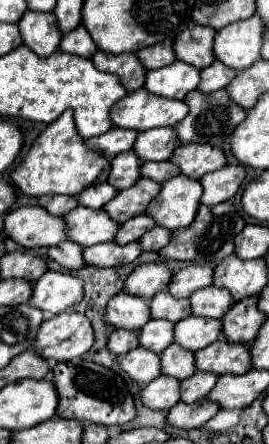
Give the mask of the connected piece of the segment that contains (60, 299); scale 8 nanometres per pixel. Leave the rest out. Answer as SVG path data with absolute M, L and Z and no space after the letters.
M49 271L33 283L33 297L29 303L45 313L59 315L61 311L77 305L83 295L85 293L79 277L73 277L71 273Z

